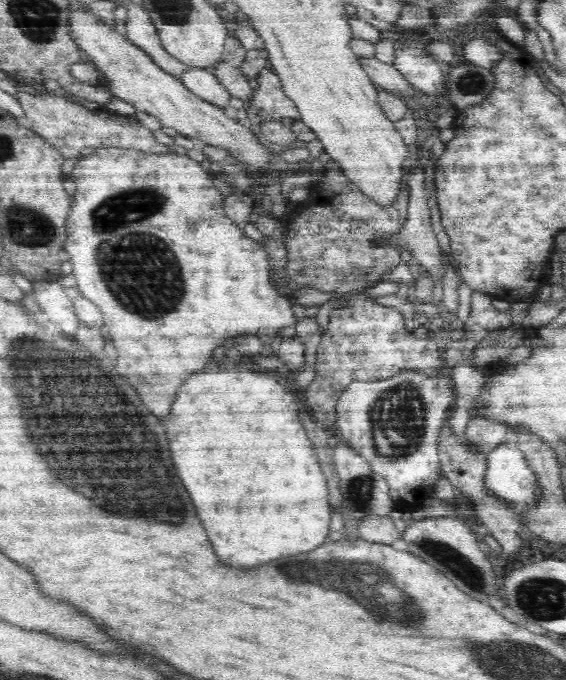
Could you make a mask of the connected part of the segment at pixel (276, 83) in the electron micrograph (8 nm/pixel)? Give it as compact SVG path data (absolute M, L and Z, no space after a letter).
M269 66L262 67L258 73L258 92L253 92L252 104L247 109L251 124L262 124L266 121L280 121L288 117L300 119L297 106L283 91L280 77Z

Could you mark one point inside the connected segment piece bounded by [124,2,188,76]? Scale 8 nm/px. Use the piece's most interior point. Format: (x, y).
(140, 30)

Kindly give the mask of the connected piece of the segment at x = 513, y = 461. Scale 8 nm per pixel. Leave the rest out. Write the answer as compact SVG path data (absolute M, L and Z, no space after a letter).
M507 442L495 446L487 455L488 466L485 467L483 479L485 490L497 500L516 505L517 509L524 507L536 495L536 476L533 476L532 469L528 468L524 453L513 442Z

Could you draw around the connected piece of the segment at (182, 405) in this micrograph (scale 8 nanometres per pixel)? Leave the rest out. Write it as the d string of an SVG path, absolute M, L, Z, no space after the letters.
M210 370L192 374L186 380L164 422L168 440L172 440L170 450L176 472L190 492L192 504L200 508L200 520L204 524L218 524L206 526L206 532L210 542L220 542L212 544L216 554L224 562L232 562L232 566L256 566L256 562L302 554L314 550L320 542L328 542L331 506L327 501L326 477L300 424L296 406L294 391L289 385L282 388L282 383L274 380L274 372Z

